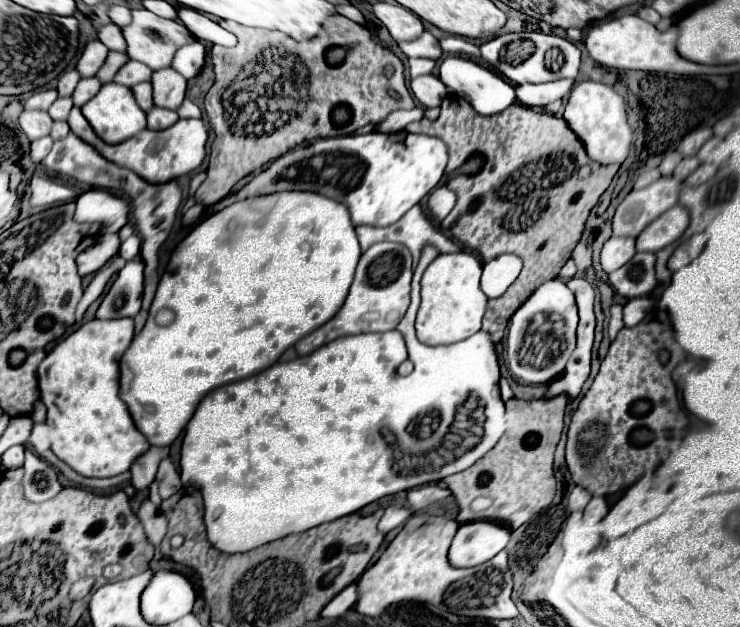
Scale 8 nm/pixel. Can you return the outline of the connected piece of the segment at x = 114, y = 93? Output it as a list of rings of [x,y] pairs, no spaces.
[[[115,82],[105,84],[101,88],[101,92],[95,98],[91,98],[81,110],[83,110],[83,116],[87,118],[87,122],[93,126],[95,134],[107,144],[119,144],[147,128],[146,113],[137,105],[131,90],[125,86],[119,86]]]

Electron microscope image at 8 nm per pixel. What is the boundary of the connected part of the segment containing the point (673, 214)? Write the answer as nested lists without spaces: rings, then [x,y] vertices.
[[[671,206],[661,218],[653,220],[639,236],[637,236],[637,250],[639,252],[657,252],[671,242],[675,242],[685,228],[689,226],[689,212],[683,206]]]

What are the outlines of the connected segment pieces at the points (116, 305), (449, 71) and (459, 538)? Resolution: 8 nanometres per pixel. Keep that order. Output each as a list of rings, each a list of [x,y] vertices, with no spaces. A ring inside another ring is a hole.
[[[131,236],[121,244],[121,258],[125,260],[125,266],[119,270],[109,294],[103,298],[97,318],[133,318],[139,312],[143,294],[143,262],[139,258],[139,250],[139,236]]]
[[[449,56],[441,64],[441,80],[447,88],[451,88],[455,94],[463,96],[465,100],[471,102],[471,106],[481,114],[481,116],[493,116],[503,110],[507,110],[517,98],[515,98],[515,86],[509,84],[505,78],[495,74],[489,68],[483,68],[481,64],[461,58],[461,56]]]
[[[477,520],[477,522],[459,524],[457,536],[453,538],[451,548],[449,548],[449,562],[451,562],[455,568],[479,566],[479,564],[487,562],[489,558],[493,558],[499,550],[503,550],[507,542],[509,542],[509,530],[507,530],[507,528],[499,528],[495,522]]]

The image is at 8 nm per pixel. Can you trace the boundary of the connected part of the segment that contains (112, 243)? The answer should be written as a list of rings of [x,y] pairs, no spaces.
[[[103,234],[93,246],[89,246],[85,252],[77,256],[79,274],[91,274],[97,272],[113,254],[117,254],[121,240],[117,234]]]

